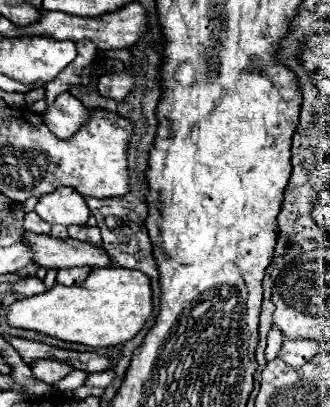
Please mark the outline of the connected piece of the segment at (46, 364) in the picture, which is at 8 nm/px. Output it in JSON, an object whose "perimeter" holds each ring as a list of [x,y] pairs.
{"perimeter":[[[40,359],[32,365],[32,373],[36,379],[42,379],[50,385],[54,385],[58,379],[62,379],[64,375],[68,375],[72,371],[72,367],[64,361],[54,361],[54,359]]]}

